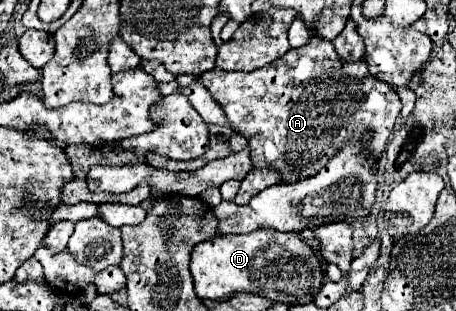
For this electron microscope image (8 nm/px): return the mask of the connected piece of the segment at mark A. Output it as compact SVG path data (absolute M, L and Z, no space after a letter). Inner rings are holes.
M312 36L304 48L252 72L212 68L198 76L212 98L222 106L232 128L248 138L254 168L278 168L282 182L314 176L350 140L372 132L370 156L378 158L400 114L400 98L392 86L368 72L364 60L342 62L334 44ZM228 98L236 98L228 102Z

